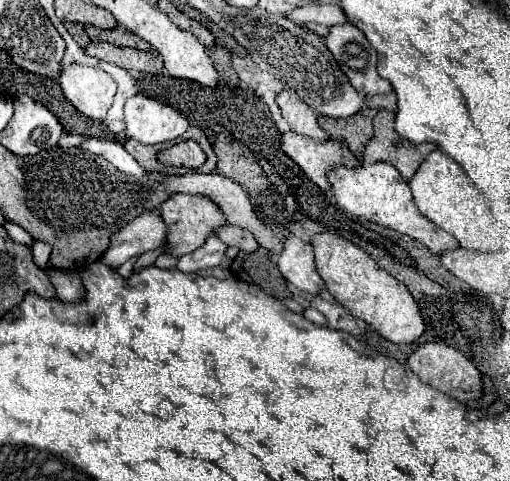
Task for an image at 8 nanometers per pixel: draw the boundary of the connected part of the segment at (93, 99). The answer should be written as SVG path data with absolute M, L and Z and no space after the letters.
M62 64L58 84L74 108L94 120L106 118L116 94L114 80L106 72L90 66Z

